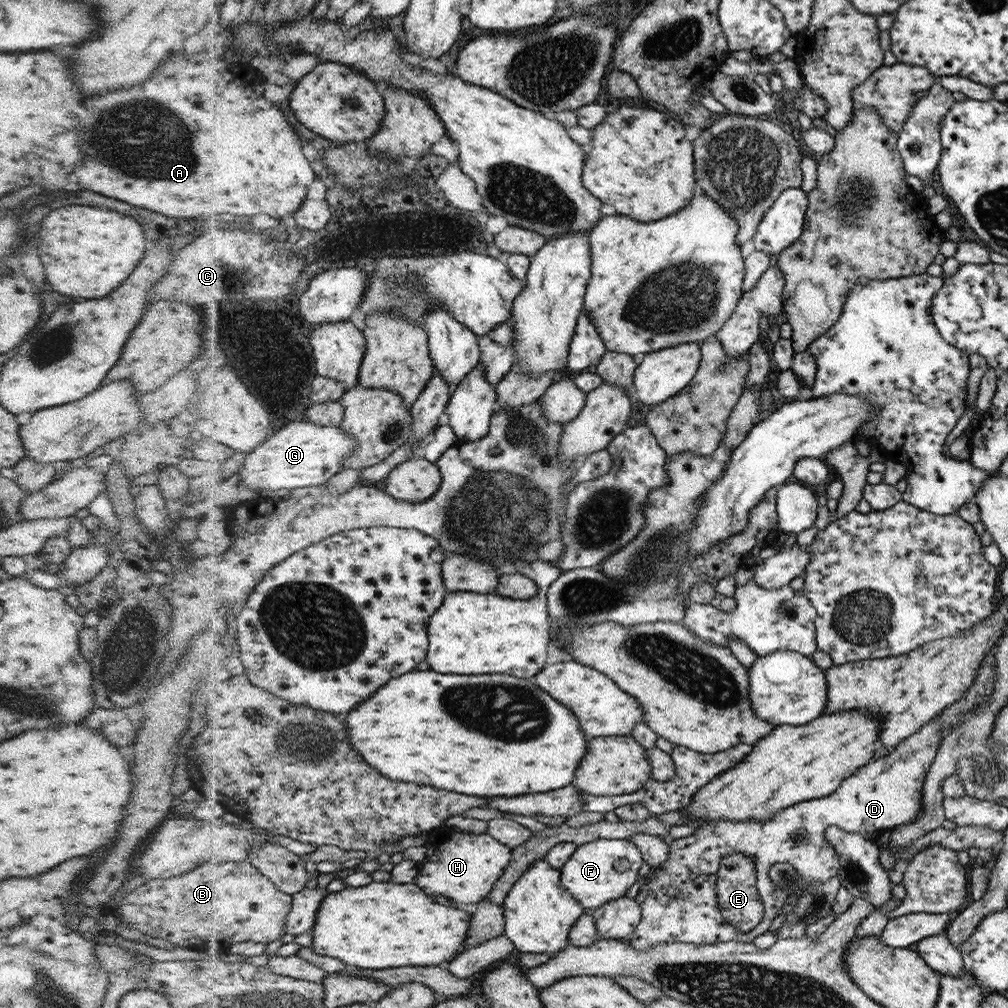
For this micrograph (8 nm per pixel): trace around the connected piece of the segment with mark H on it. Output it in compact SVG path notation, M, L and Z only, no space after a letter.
M451 827L438 842L428 842L427 856L420 863L418 884L428 894L446 894L460 904L476 904L495 888L511 862L512 850L486 831L465 833Z

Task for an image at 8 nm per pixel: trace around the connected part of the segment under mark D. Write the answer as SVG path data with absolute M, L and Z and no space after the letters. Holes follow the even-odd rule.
M940 714L932 718L931 722L920 727L916 734L910 735L904 742L898 743L889 755L880 757L866 766L860 767L848 780L844 781L840 788L832 795L824 796L804 803L798 803L782 812L778 812L769 820L763 822L729 822L729 820L719 820L715 824L703 824L696 828L696 831L687 837L676 839L669 846L669 858L662 862L660 866L654 866L650 870L648 882L642 886L641 891L635 897L640 903L642 919L635 934L630 941L632 947L636 949L648 949L652 945L666 942L681 942L710 944L719 942L753 941L754 938L768 932L772 926L772 904L778 912L778 906L790 906L792 896L788 895L786 889L776 887L772 881L770 870L776 864L789 863L798 870L802 880L818 880L826 882L832 876L838 875L840 870L840 860L837 851L829 844L826 832L828 828L837 827L844 832L860 832L864 838L876 842L886 829L894 830L906 824L914 823L921 818L924 812L924 784L926 784L927 772L932 763L935 762L939 746L943 740L942 726L940 726ZM740 852L755 860L756 876L758 876L759 895L763 899L763 921L759 927L750 932L739 932L736 927L729 926L722 919L717 908L717 875L721 860L724 856Z

